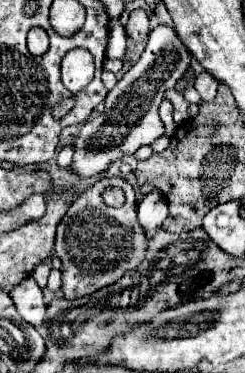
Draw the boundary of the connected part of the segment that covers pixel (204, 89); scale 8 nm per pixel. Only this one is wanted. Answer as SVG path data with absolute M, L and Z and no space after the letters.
M201 72L197 78L195 78L195 88L197 92L201 94L201 100L203 102L211 102L217 94L217 86L219 82L209 74L209 72Z

